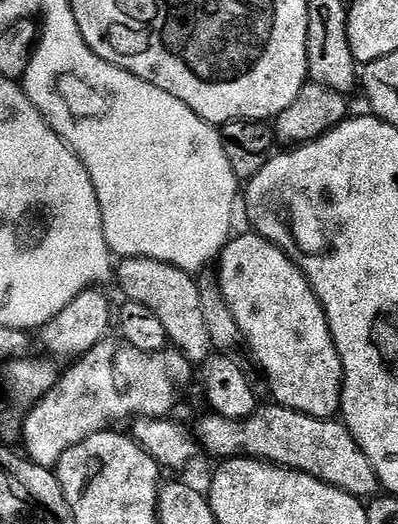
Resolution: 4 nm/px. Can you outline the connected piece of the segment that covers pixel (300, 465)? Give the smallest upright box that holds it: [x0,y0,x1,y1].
[192,402,379,498]

